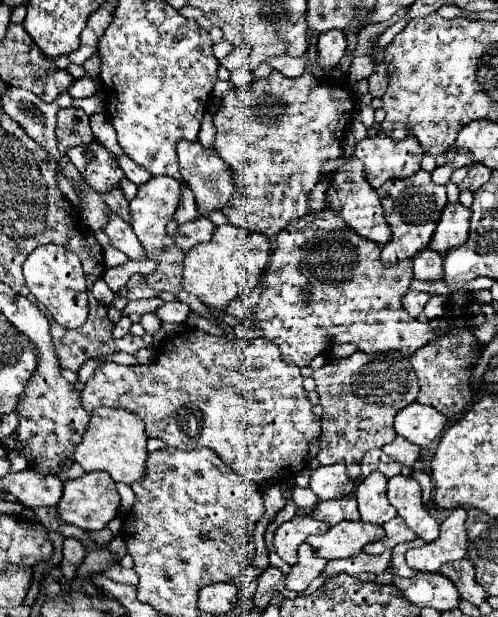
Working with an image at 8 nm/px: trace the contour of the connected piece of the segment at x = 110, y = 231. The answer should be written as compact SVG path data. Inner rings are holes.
M108 209L108 225L104 231L110 237L110 245L124 251L128 255L128 259L134 259L134 261L144 259L144 251L132 231L132 227L110 209Z

